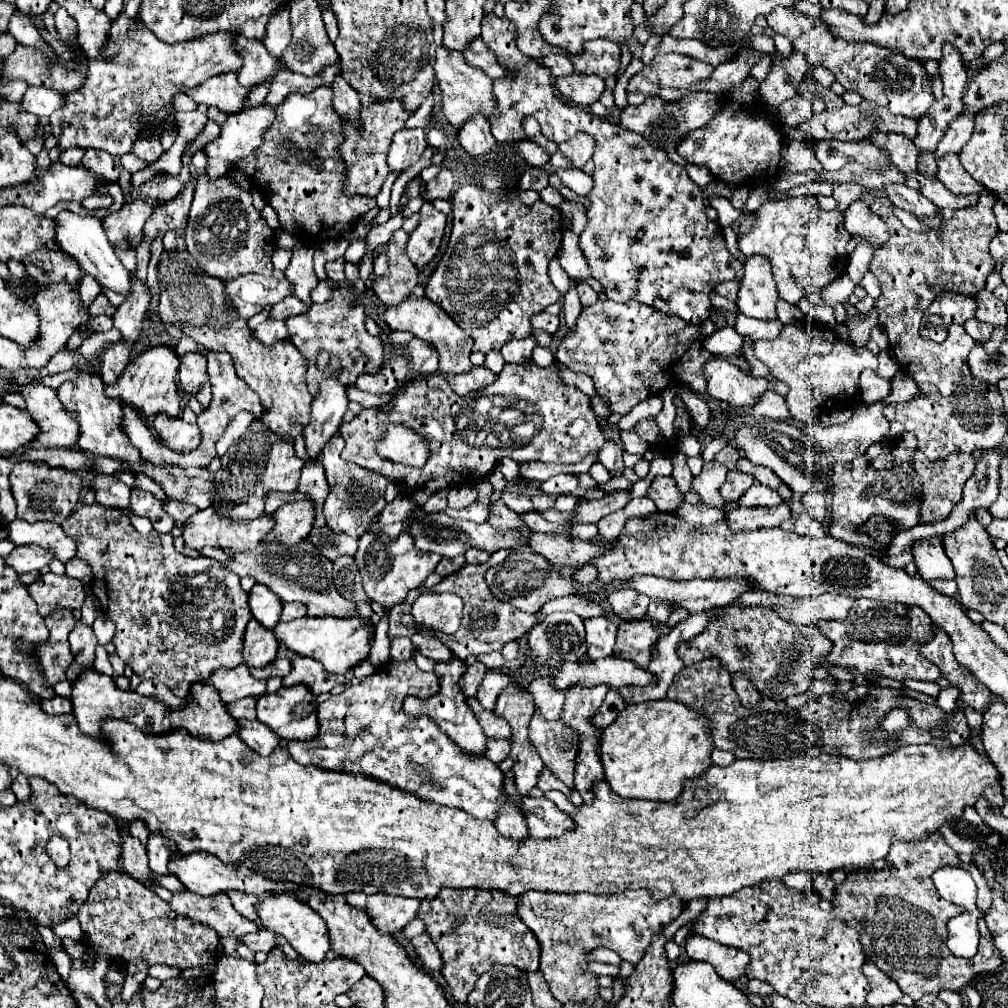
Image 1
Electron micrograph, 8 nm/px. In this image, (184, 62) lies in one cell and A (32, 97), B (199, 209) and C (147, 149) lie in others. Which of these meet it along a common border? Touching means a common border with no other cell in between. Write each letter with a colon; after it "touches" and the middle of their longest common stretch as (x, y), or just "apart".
A: touches (59, 107)
B: apart
C: touches (137, 137)

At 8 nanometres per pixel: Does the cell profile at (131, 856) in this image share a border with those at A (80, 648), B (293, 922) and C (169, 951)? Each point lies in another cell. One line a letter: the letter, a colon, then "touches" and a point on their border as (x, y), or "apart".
A: apart
B: apart
C: touches (135, 879)

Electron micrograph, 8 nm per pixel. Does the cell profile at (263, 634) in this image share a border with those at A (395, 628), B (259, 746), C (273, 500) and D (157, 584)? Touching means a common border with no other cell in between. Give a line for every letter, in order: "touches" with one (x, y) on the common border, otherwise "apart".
A: apart
B: apart
C: apart
D: touches (243, 641)

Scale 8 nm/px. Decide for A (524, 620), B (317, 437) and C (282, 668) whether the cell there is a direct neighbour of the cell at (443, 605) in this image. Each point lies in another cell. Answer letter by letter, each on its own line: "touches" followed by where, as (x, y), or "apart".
A: touches (462, 614)
B: apart
C: apart

